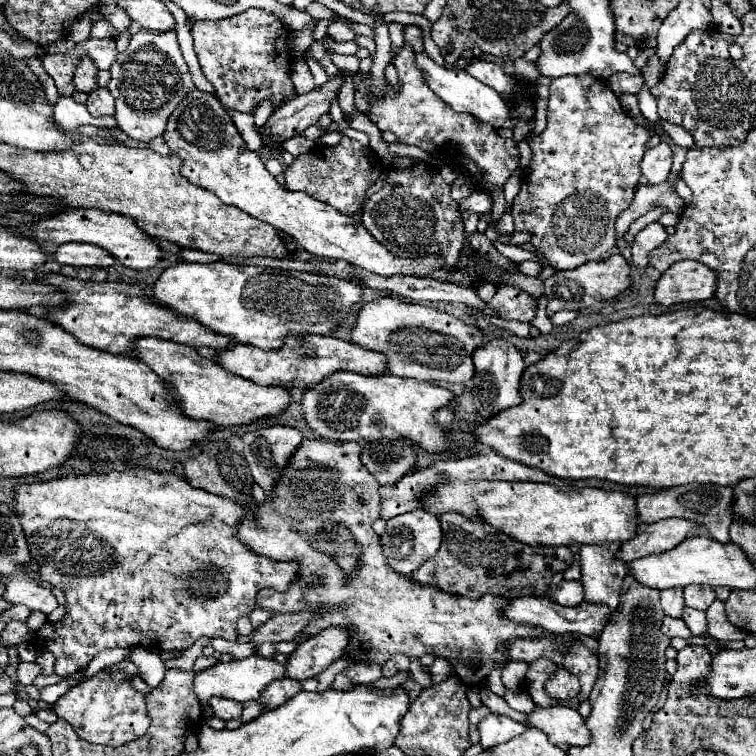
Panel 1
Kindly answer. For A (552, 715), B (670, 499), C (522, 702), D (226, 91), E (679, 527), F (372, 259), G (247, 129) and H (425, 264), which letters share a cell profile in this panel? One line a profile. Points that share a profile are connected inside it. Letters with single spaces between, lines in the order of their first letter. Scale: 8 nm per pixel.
A
B
C
D
E
F H
G

